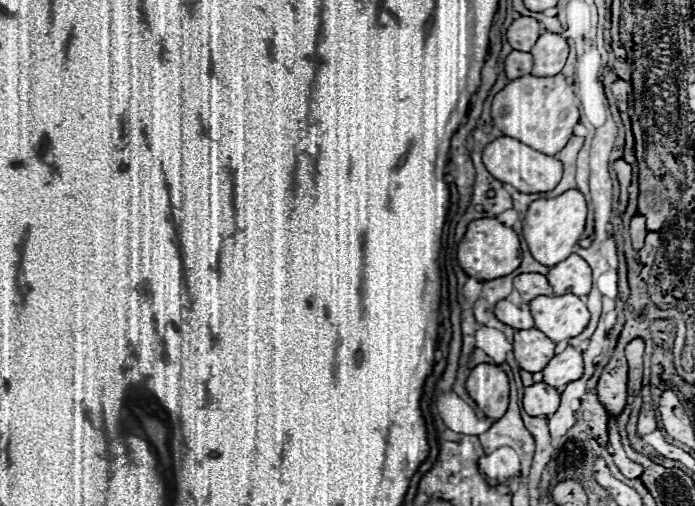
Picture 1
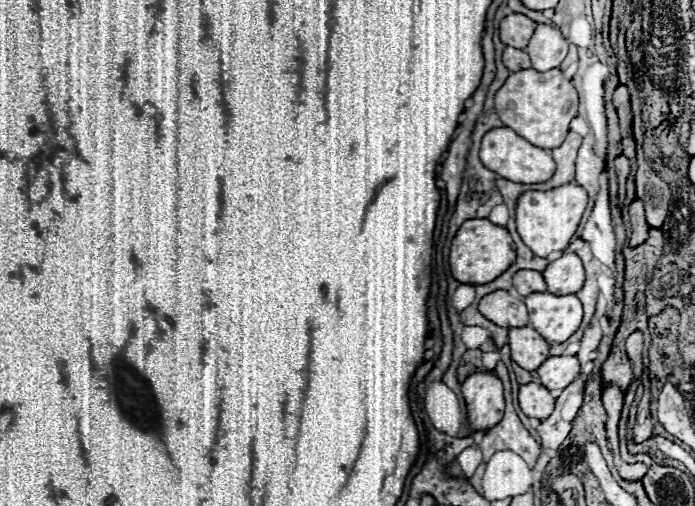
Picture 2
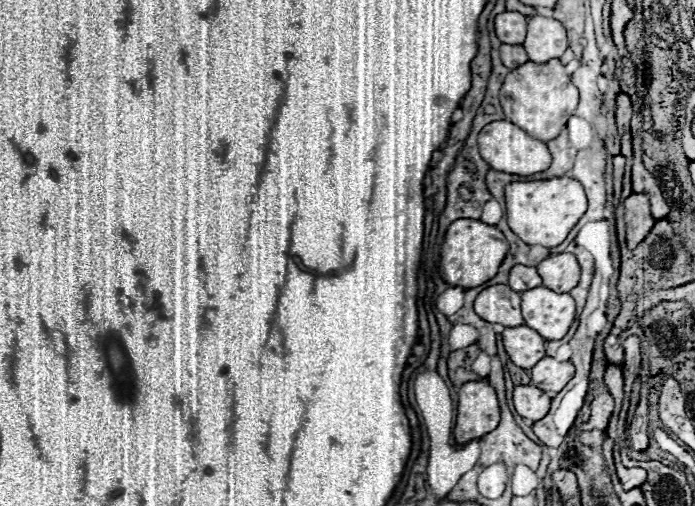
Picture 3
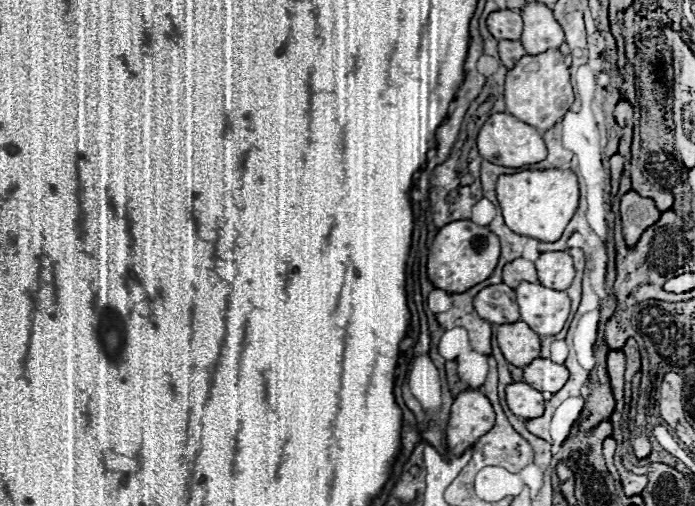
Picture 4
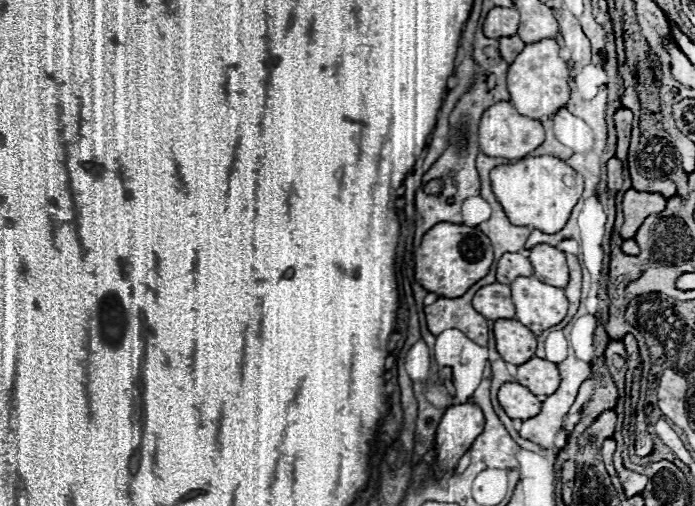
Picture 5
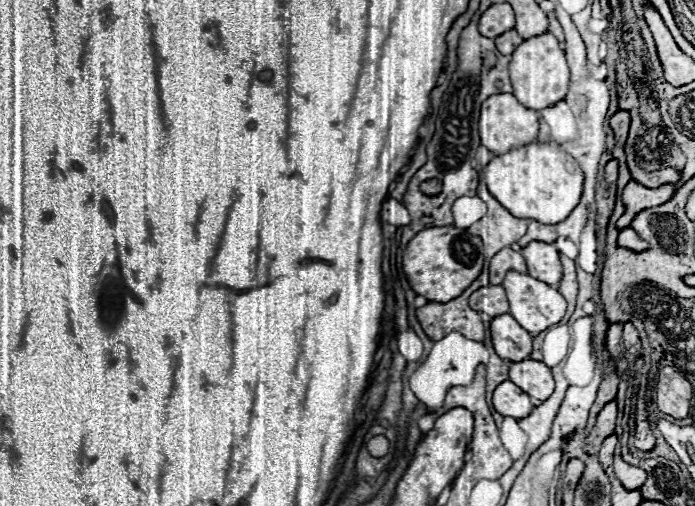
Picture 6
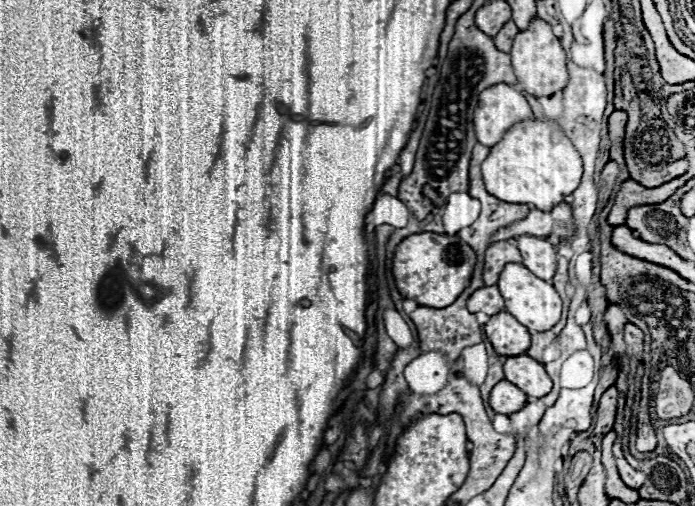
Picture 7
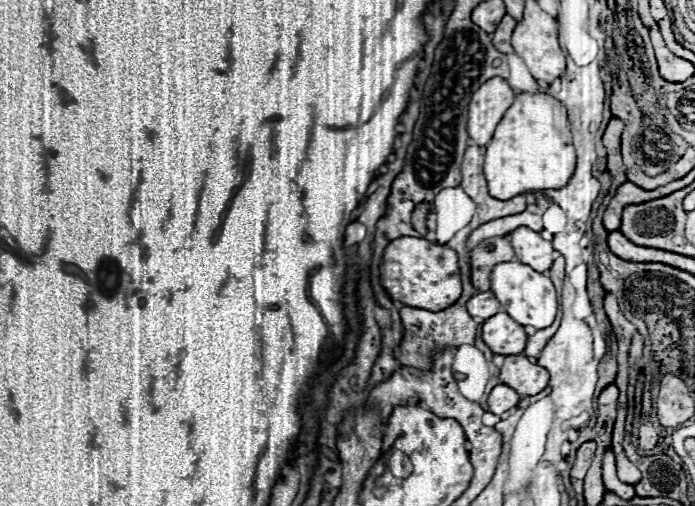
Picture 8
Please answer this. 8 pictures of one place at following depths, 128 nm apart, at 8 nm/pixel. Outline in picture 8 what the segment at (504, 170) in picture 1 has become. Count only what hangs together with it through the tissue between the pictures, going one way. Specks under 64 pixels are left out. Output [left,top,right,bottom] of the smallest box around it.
[468,76,516,146]

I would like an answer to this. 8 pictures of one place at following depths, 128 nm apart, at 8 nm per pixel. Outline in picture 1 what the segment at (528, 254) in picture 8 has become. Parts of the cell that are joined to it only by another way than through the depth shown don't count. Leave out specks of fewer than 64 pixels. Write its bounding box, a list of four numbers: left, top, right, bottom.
[548,254,592,298]

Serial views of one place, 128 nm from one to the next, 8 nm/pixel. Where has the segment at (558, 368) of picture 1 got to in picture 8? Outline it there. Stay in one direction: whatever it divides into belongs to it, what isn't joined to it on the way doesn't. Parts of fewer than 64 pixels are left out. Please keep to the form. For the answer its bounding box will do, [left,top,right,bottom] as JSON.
[500,354,548,396]

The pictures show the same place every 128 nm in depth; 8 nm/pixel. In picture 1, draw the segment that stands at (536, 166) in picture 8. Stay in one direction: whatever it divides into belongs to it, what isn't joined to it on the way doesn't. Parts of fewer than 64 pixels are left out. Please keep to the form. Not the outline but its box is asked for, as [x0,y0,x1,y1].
[524,190,588,268]

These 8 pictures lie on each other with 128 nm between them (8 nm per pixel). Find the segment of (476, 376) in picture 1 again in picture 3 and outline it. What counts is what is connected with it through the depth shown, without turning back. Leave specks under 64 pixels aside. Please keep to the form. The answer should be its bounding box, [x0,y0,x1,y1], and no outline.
[456,380,500,444]

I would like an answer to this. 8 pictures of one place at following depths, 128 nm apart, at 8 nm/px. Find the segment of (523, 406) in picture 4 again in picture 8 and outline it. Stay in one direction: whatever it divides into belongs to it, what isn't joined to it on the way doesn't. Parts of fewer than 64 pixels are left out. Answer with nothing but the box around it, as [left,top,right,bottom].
[488,384,522,416]

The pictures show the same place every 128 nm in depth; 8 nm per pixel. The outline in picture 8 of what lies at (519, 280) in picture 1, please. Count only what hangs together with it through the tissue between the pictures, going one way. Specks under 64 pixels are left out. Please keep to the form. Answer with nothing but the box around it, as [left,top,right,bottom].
[472,236,514,292]

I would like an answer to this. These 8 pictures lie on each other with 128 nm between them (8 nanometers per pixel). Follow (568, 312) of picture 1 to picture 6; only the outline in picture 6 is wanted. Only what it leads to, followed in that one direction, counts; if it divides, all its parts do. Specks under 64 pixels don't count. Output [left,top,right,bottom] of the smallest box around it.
[502,272,566,334]

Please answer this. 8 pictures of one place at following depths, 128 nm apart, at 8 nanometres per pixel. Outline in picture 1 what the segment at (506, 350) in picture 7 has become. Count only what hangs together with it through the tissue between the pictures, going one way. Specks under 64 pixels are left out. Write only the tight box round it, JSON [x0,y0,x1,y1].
[514,330,556,372]

